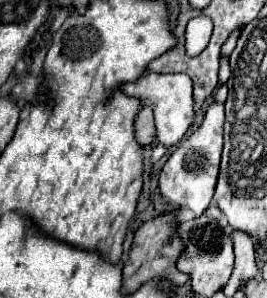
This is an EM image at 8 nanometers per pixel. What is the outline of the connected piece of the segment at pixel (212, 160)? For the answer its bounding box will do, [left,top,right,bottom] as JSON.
[158,102,224,217]

